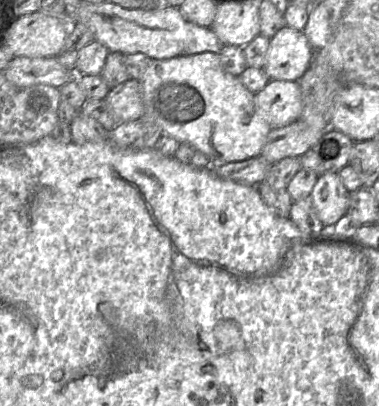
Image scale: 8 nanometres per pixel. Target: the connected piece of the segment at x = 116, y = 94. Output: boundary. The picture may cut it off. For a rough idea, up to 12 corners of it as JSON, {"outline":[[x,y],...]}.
{"outline":[[130,78],[105,100],[120,122],[144,114],[142,87]]}

